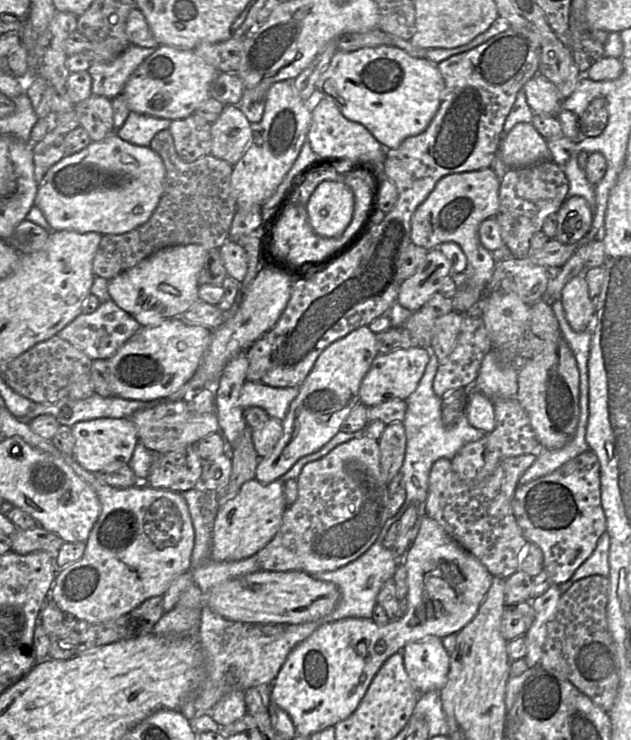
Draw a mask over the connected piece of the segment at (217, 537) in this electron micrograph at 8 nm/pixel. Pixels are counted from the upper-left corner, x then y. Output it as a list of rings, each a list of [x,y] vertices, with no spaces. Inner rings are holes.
[[[255,479],[245,482],[239,492],[217,510],[211,535],[212,559],[238,561],[256,555],[279,531],[287,507],[284,482],[262,484]]]

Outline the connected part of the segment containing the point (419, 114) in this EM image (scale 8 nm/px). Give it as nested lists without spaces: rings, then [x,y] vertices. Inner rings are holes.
[[[380,45],[352,52],[337,50],[317,81],[316,89],[324,98],[332,99],[344,117],[365,126],[386,149],[396,149],[406,138],[422,133],[429,126],[443,99],[445,83],[437,64],[413,57],[393,45]]]

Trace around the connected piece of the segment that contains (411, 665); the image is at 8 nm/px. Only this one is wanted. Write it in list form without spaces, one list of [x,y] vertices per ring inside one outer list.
[[[427,637],[408,643],[402,650],[405,670],[420,694],[439,691],[445,686],[450,669],[450,653],[445,649],[442,638]]]

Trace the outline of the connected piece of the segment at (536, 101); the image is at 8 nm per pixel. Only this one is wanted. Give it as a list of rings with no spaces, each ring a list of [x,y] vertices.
[[[535,74],[523,86],[526,100],[534,114],[557,116],[562,97],[556,86],[540,74]]]

